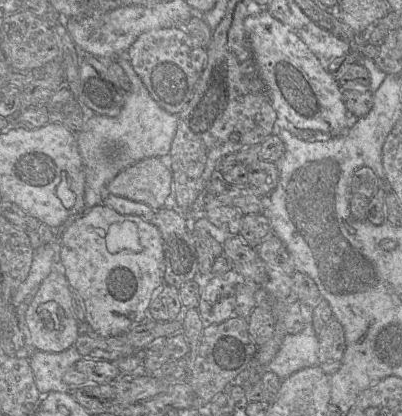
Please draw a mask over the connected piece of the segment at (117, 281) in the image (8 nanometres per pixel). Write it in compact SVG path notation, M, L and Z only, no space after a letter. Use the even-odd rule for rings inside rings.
M103 203L95 205L89 210L86 210L78 219L76 219L61 235L60 247L60 265L68 280L68 283L76 292L84 306L85 321L90 325L93 331L100 337L113 337L122 335L130 331L134 326L140 324L144 319L149 318L149 307L159 289L164 283L164 252L161 234L158 228L141 217L135 215L122 215L114 209L104 205Z

